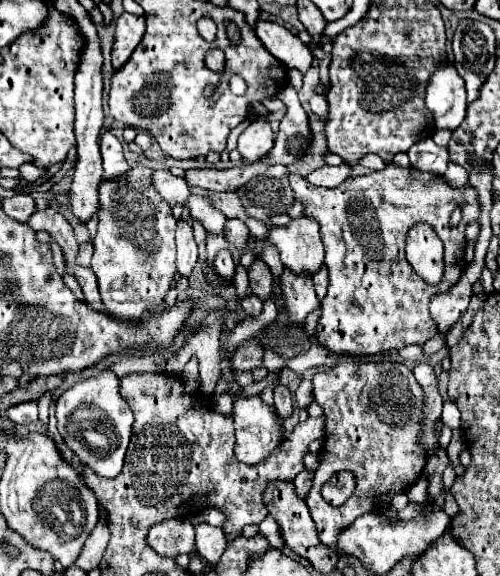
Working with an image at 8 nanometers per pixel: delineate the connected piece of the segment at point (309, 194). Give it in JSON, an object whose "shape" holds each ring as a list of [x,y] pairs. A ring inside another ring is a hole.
{"shape":[[[386,165],[382,171],[346,179],[342,185],[326,189],[314,187],[300,175],[290,175],[290,185],[294,189],[294,197],[302,201],[304,215],[314,217],[320,223],[322,241],[326,247],[326,267],[328,267],[328,293],[320,305],[320,319],[316,325],[318,341],[334,353],[354,353],[354,355],[376,355],[392,349],[402,349],[404,345],[412,343],[426,343],[436,335],[436,323],[430,317],[428,305],[434,295],[446,293],[462,275],[464,271],[464,229],[470,221],[478,219],[478,205],[476,205],[476,191],[468,185],[466,189],[452,189],[440,175],[422,173],[416,169],[402,169],[396,165]],[[454,207],[462,207],[460,223],[450,223],[450,211]],[[428,223],[434,227],[438,237],[444,241],[444,277],[438,285],[430,285],[416,271],[404,257],[404,239],[410,225]]]}

